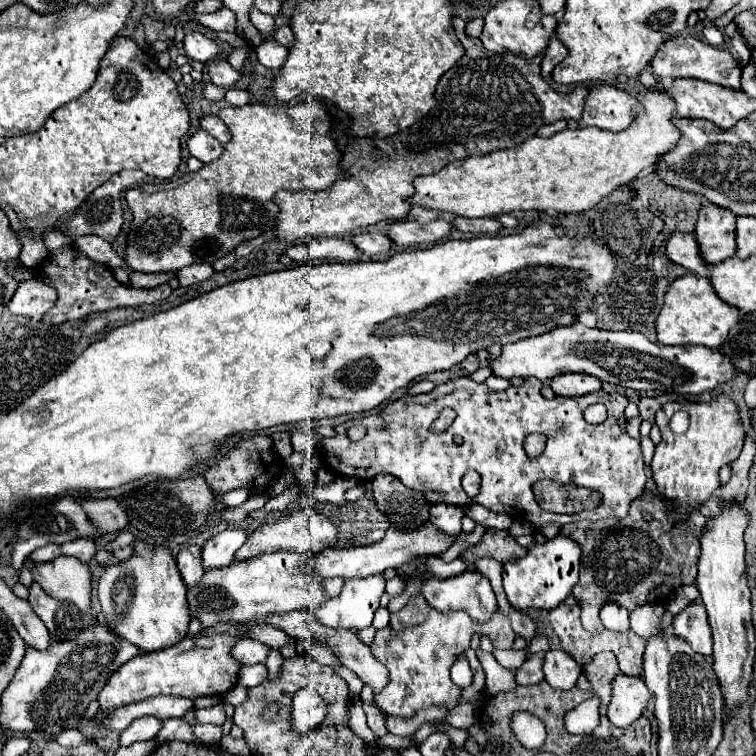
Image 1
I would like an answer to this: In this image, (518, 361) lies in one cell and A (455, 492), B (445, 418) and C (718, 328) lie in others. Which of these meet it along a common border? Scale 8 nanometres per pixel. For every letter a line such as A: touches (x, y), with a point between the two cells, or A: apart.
A: touches (534, 377)
B: apart
C: touches (683, 344)

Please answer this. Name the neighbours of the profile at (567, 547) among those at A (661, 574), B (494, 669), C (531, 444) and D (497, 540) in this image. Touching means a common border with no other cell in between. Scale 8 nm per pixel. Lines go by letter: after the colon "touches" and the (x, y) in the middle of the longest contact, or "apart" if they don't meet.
A: touches (580, 557)
B: apart
C: apart
D: touches (515, 557)

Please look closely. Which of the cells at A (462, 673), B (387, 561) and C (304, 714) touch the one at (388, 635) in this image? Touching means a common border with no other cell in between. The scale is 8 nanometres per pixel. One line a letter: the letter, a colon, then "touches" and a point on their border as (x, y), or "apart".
A: touches (449, 672)
B: apart
C: apart

